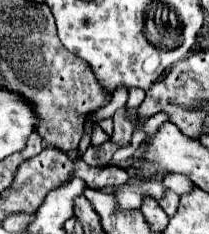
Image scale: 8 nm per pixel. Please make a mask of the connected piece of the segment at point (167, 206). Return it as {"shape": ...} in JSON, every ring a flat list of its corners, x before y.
{"shape":[[169,190,169,192,165,192,165,196,161,198,161,202,159,202,159,204,161,204,161,208,163,208,163,210,165,210,169,216,173,216,173,214,177,212,179,196,177,196,175,192,171,192,171,190]]}

